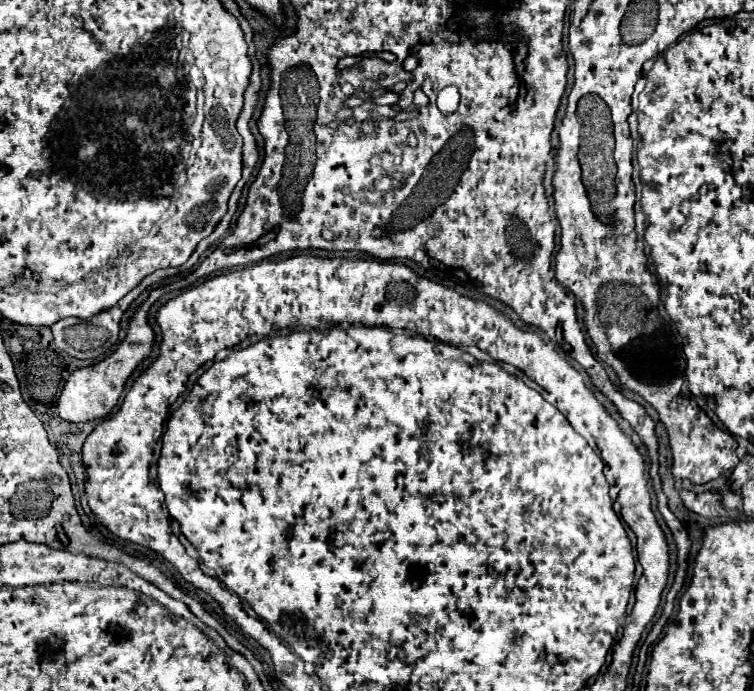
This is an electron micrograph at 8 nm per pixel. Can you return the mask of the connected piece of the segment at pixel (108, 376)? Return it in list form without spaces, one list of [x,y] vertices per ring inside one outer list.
[[[164,287],[154,289],[148,295],[148,299],[136,309],[136,313],[130,317],[124,341],[118,345],[118,349],[110,357],[106,357],[97,365],[88,365],[88,367],[76,369],[68,377],[68,381],[64,383],[64,389],[58,397],[58,405],[56,405],[58,415],[64,421],[82,423],[82,421],[90,421],[90,419],[102,419],[112,411],[112,407],[118,403],[118,399],[124,391],[124,383],[130,377],[130,373],[136,369],[136,365],[142,359],[146,359],[150,355],[152,341],[154,341],[154,331],[150,329],[150,325],[146,321],[146,315],[148,315],[148,309],[154,305],[154,301],[158,301],[162,295],[164,295]]]

